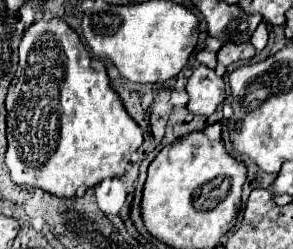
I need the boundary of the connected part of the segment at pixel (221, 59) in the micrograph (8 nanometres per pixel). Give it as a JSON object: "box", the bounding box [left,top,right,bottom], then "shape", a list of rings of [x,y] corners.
{"box":[217,42,255,66],"shape":[[[245,42],[245,44],[225,44],[219,52],[217,52],[217,62],[223,66],[229,66],[233,62],[239,60],[251,60],[255,56],[255,48]]]}

